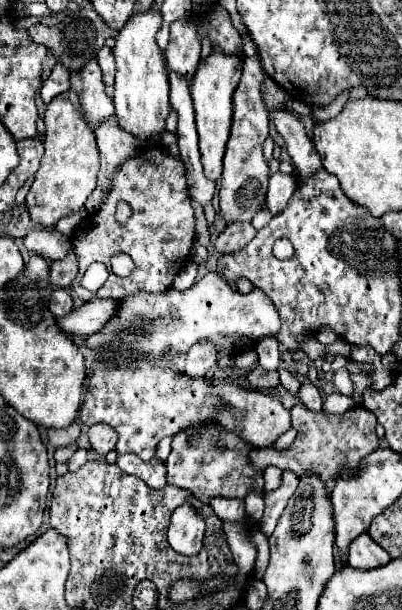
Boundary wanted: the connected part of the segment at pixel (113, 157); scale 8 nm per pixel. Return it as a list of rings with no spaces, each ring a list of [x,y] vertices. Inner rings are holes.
[[[111,115],[109,119],[105,119],[105,123],[99,123],[95,127],[95,137],[97,137],[99,153],[101,153],[101,169],[99,169],[99,175],[97,175],[97,187],[85,203],[89,213],[97,211],[103,205],[103,201],[107,197],[111,173],[127,157],[135,155],[141,147],[141,141],[135,135],[129,135],[129,131],[123,131],[123,127],[119,125],[115,115]]]

